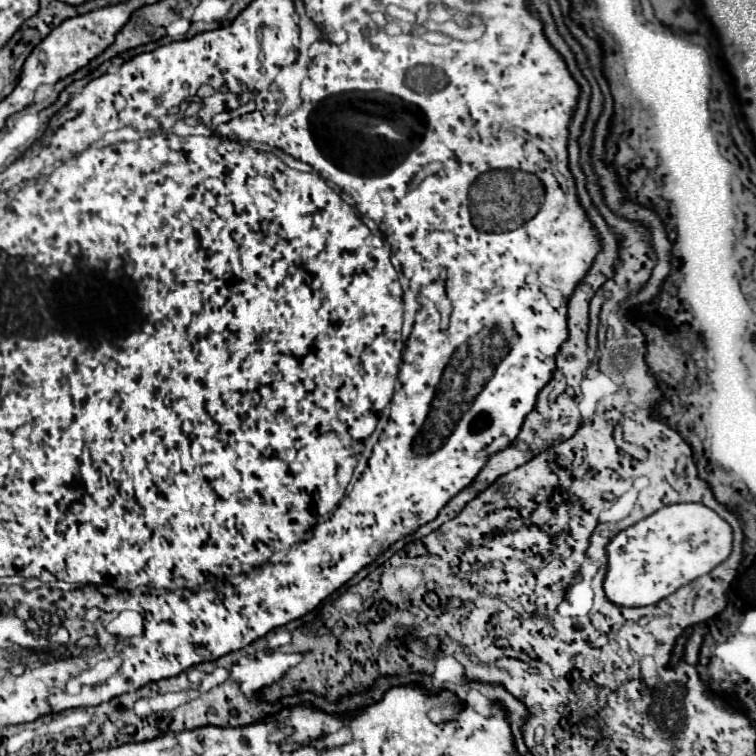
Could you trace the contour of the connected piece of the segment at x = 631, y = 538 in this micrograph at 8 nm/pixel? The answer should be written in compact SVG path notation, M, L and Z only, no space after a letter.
M677 503L619 531L607 551L605 597L619 607L647 607L675 593L693 579L707 575L731 555L733 533L727 521L701 503Z

